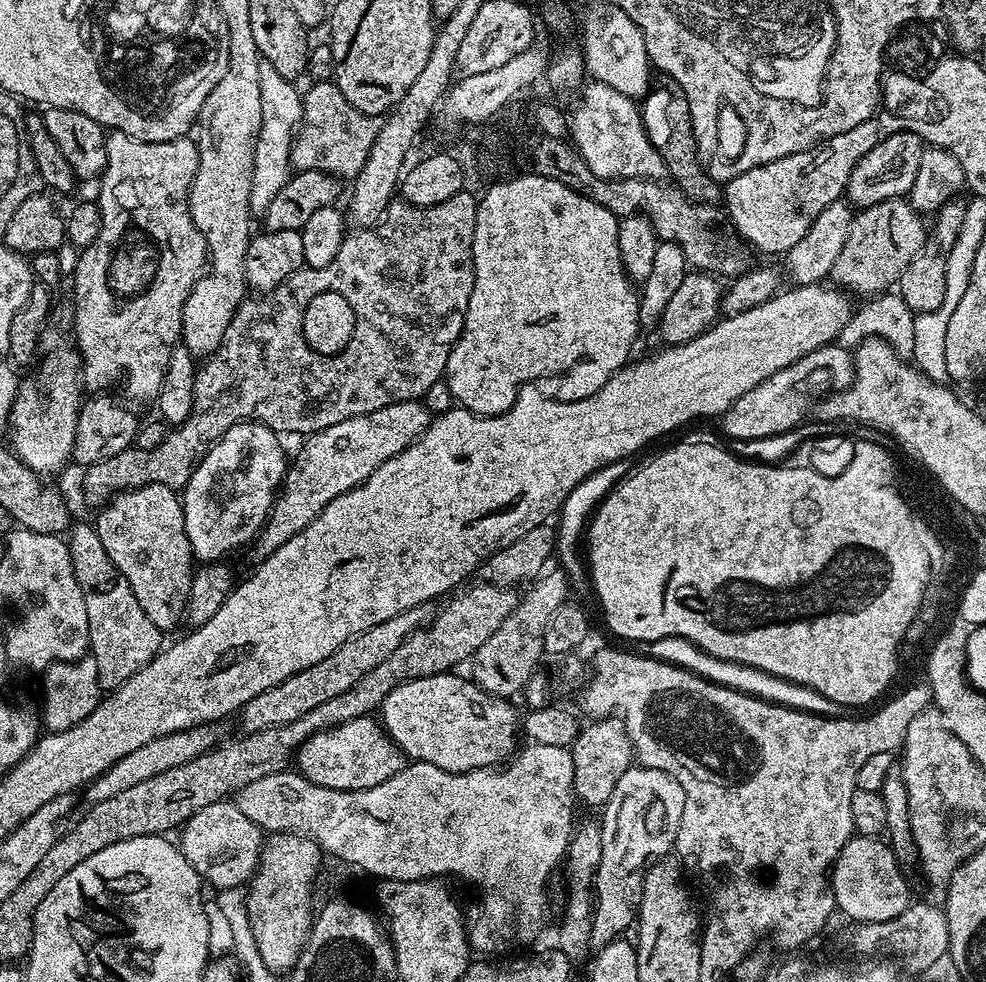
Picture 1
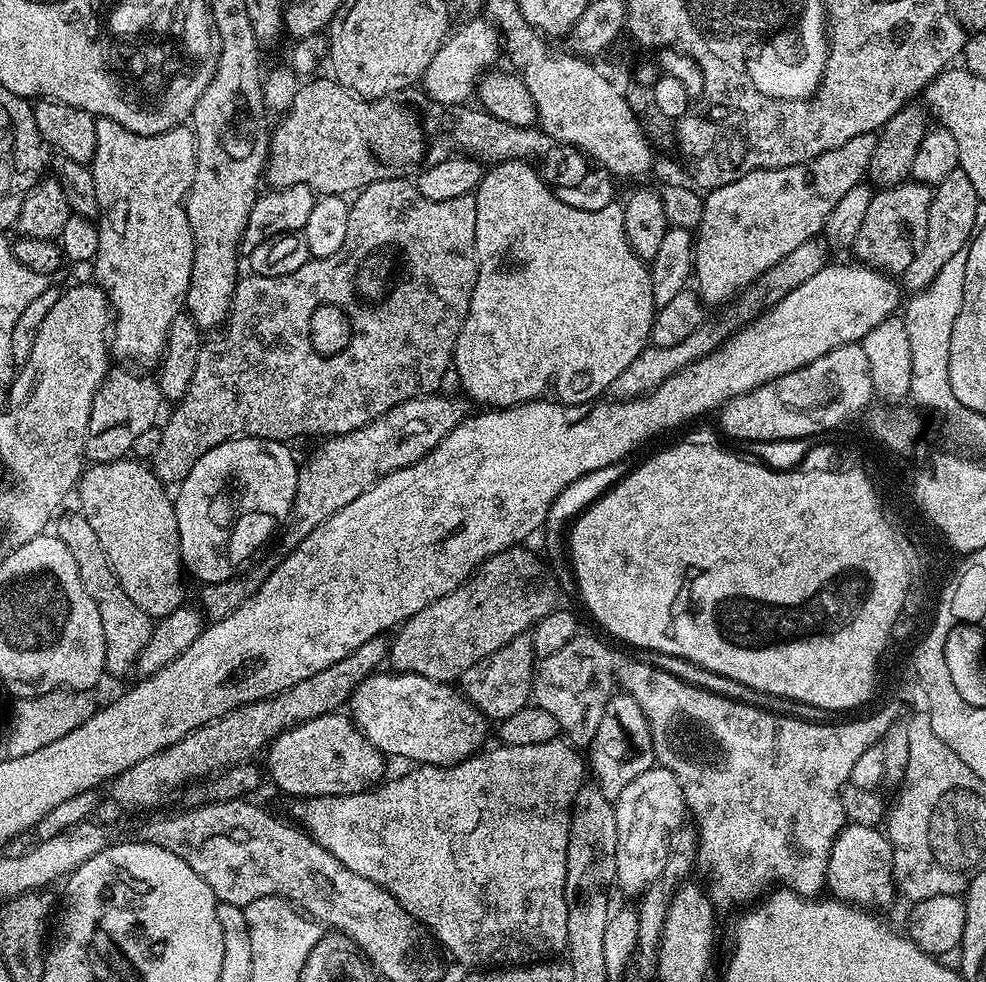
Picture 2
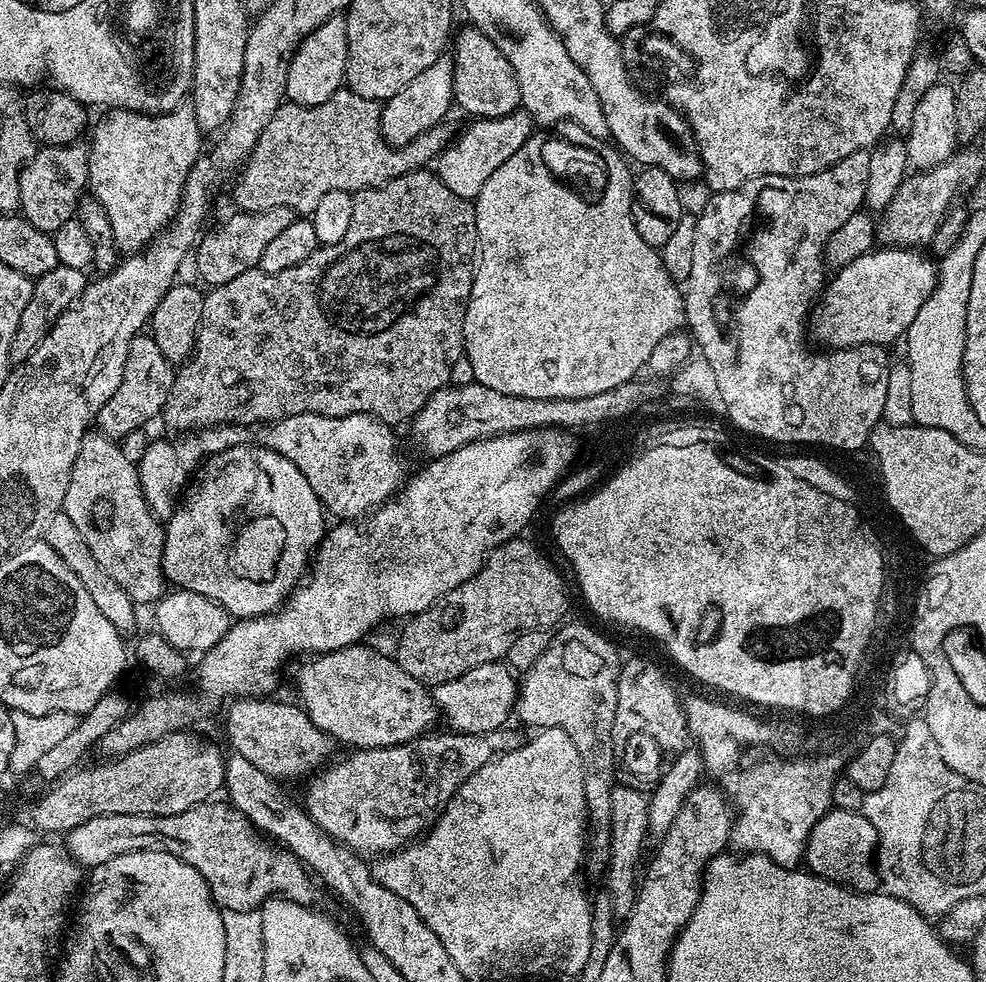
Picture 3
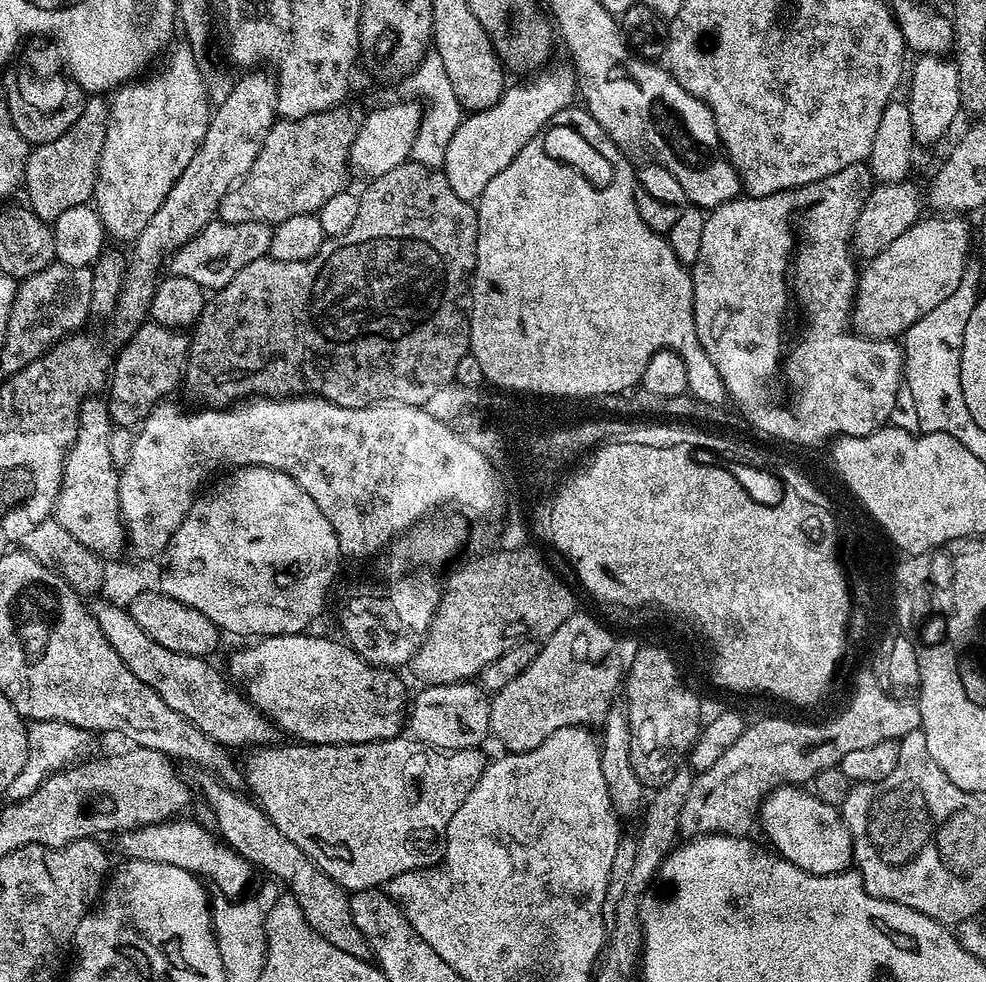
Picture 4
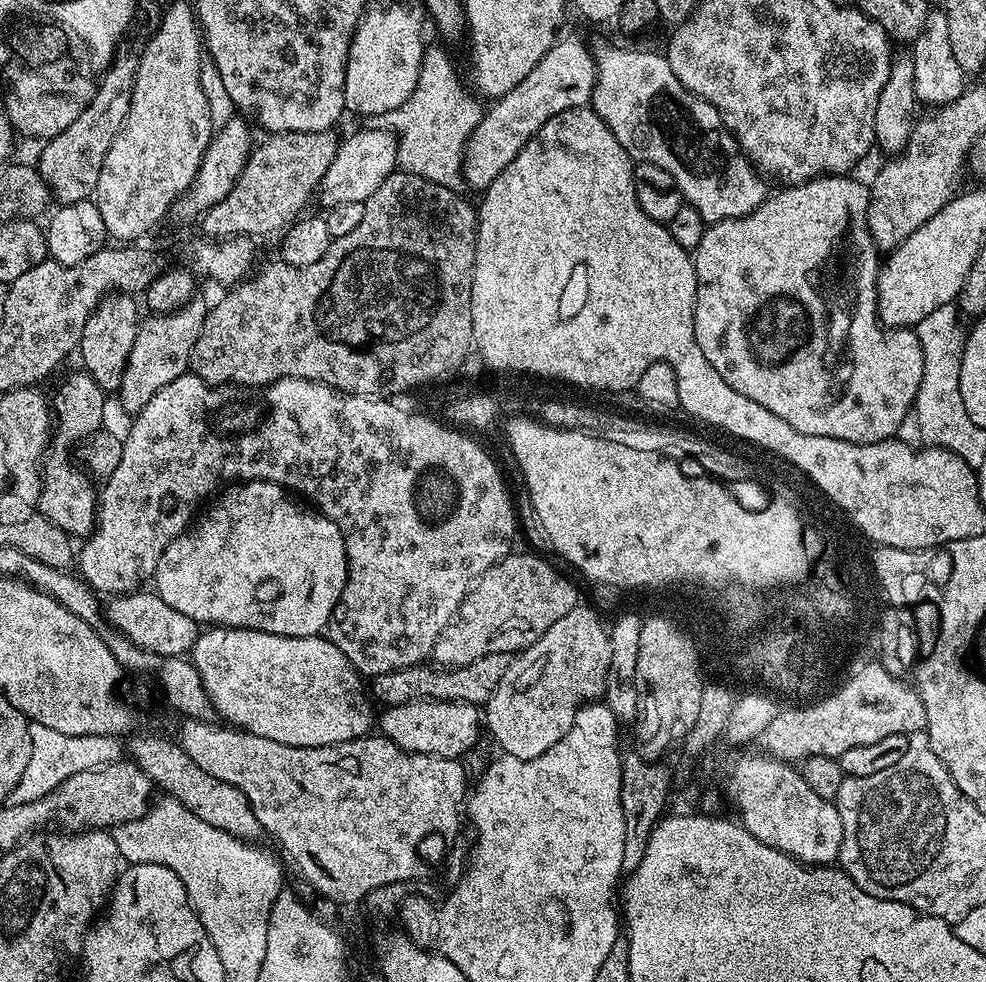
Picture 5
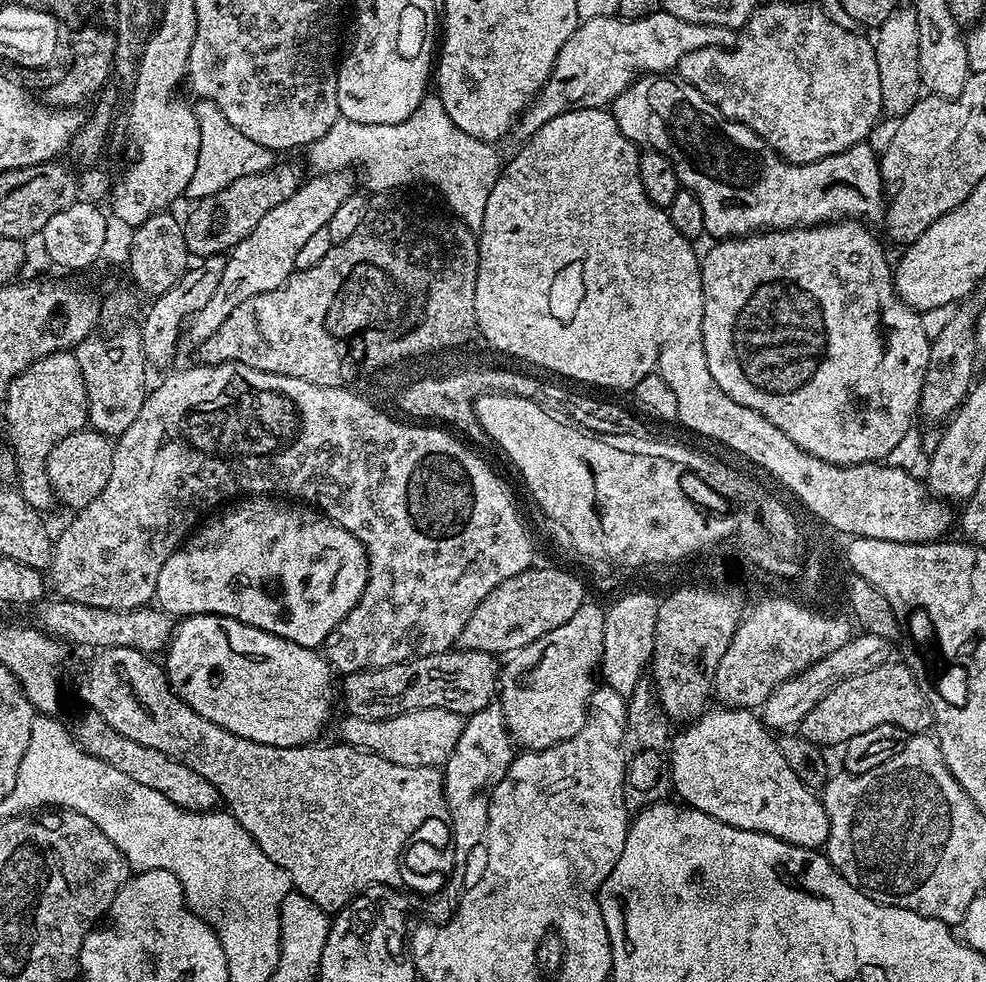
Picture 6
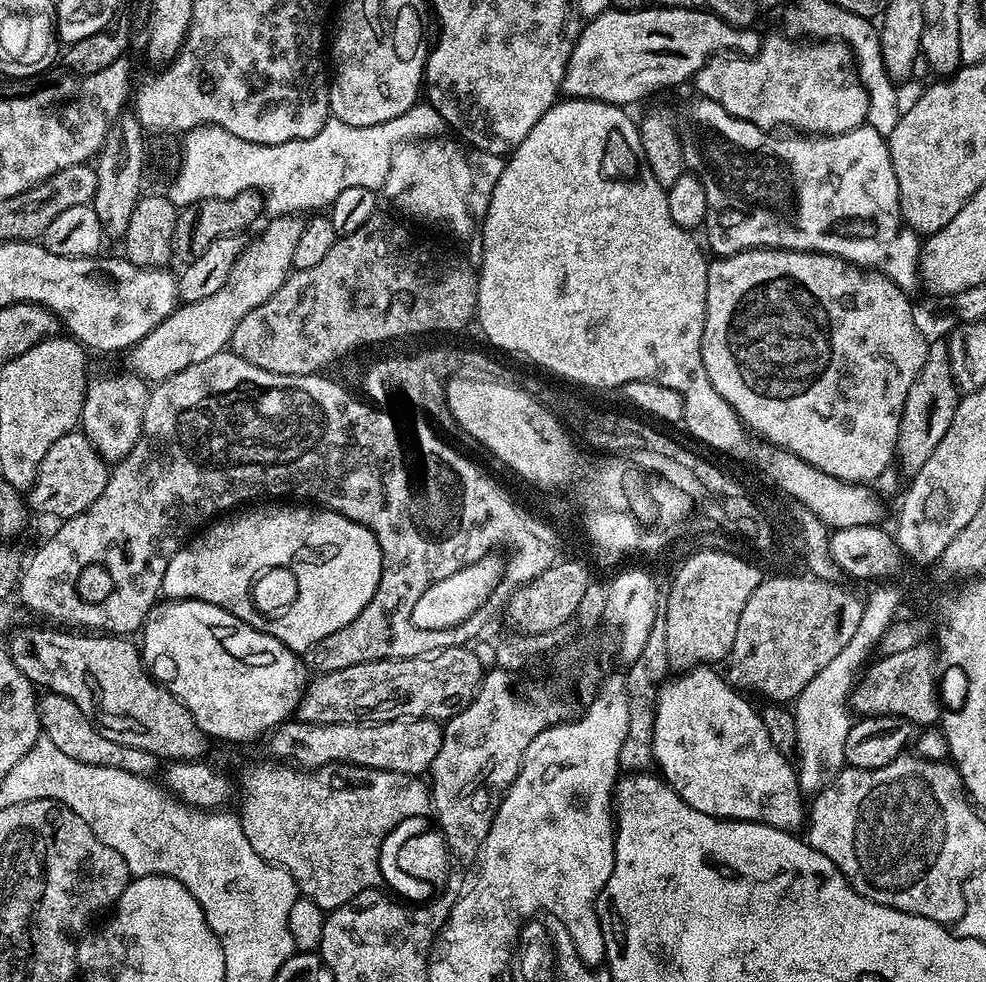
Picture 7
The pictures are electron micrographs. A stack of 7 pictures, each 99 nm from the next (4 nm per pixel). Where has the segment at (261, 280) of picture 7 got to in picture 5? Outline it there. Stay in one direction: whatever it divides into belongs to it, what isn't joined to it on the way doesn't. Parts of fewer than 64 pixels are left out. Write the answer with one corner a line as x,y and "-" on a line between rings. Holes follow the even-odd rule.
368,128
365,132
356,132
347,141
341,143
334,154
334,162
330,162
330,170
318,189
318,200
324,203
325,209
338,206
342,202
364,202
382,186
382,182
390,173
397,171
396,145
397,137
380,128

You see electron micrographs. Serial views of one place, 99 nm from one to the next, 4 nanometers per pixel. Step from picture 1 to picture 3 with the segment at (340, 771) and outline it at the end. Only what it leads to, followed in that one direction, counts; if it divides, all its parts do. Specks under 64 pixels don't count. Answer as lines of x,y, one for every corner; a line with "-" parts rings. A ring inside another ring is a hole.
236,698
227,705
228,713
224,716
224,728
228,731
228,740
232,743
230,746
232,752
242,754
242,758
246,758
254,766
258,766
258,770
262,770
262,774
266,774
271,780
277,782
285,782
284,780
300,780
303,781
305,778
311,777
313,774
321,771
333,759
332,747
334,747
334,741
332,737
328,736
318,726
314,726
314,722
309,716
304,713
303,708
300,707
299,703
292,702
292,704
283,704
280,700
272,700
276,698

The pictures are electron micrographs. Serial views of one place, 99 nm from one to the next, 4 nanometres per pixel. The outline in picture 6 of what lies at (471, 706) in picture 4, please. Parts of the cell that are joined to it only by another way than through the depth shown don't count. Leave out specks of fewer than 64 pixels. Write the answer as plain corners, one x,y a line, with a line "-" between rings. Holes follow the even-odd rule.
415,708
412,712
398,714
385,720
363,720
357,716
345,715
340,724
339,739
349,744
351,748
363,748
373,752
390,762
398,762
398,766
418,766
419,768
440,768
450,758
454,746
458,746
458,738
462,738
465,717
457,712
441,708

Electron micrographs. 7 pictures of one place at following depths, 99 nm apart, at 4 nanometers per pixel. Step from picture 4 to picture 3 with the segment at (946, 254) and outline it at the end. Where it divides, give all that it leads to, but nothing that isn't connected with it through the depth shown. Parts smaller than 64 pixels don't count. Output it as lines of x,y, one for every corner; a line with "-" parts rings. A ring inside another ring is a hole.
877,247
875,250
854,258
846,266
835,269
836,276
827,281
822,295
810,316
810,332
816,335
817,345
827,346
832,350
857,348
859,344
879,344
889,346
896,339
903,337
908,331
910,322
914,322
914,314
922,310
922,302
930,298
936,288
938,264
931,255
923,256
923,251
914,248

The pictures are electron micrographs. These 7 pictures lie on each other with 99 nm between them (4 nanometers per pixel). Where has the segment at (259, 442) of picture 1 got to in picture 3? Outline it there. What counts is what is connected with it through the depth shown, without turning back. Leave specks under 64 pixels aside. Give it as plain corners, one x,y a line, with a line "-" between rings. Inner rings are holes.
256,442
227,448
205,459
195,473
194,479
183,493
182,503
166,521
164,553
162,554
164,575
169,585
176,588
194,590
194,594
206,594
206,598
210,598
216,604
220,604
228,611
229,616
233,618
249,620
255,616
266,616
270,612
277,611
280,605
284,603
288,593
297,584
301,583
302,575
300,576
300,574
303,570
305,573
310,564
310,557
319,548
321,540
324,539
326,531
324,520
326,521
326,513
323,504
320,503
320,499
314,494
314,490
310,490
310,482
306,482
302,470
298,470
298,466
294,466
294,462
290,462
290,458
282,458
282,454
278,454
274,450
265,448

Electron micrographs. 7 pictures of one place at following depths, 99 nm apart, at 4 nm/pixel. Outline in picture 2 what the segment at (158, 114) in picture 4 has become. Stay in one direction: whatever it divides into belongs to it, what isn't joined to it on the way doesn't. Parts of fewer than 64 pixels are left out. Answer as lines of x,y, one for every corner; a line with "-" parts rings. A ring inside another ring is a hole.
97,119
96,149
90,167
94,178
94,186
98,190
98,206
100,207
98,217
100,233
98,234
98,250
94,261
94,267
96,267
94,280
108,296
110,312
114,317
110,324
110,352
115,359
117,356
120,359
117,361
120,362
131,362
136,366
144,366
140,364
155,365
160,357
164,355
164,342
168,337
170,322
176,316
181,315
182,309
185,307
185,296
187,288
190,286
192,263
195,258
195,243
192,240
190,224
187,222
185,200
191,189
192,179
195,177
196,135
192,133
191,127
188,126
177,126
166,130
162,134
134,134
130,130
126,130
126,126
118,126
118,122

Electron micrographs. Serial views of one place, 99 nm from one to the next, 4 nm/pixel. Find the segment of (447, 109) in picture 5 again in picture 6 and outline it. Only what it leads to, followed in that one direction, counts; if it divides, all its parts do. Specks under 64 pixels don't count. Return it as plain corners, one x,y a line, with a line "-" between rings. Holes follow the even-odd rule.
425,95
424,101
406,118
397,124
363,124
350,122
343,118
334,122
330,130
315,140
307,149
306,155
310,163
316,167
317,173
342,172
351,169
351,164
360,164
364,171
364,180
368,183
367,191
372,194
392,192
399,184
408,184
411,180
425,180
428,184
436,184
438,191
444,195
457,220
464,221
470,231
479,233
482,218
486,215
486,201
490,198
490,190
494,190
494,182
502,171
502,159
495,152
493,145
487,140
470,138
466,130
458,130
454,122
450,122
450,114
446,114
446,106
442,106
439,96

